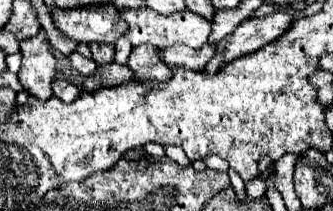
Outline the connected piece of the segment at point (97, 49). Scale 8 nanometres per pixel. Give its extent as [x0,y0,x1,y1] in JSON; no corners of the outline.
[90,43,114,65]

